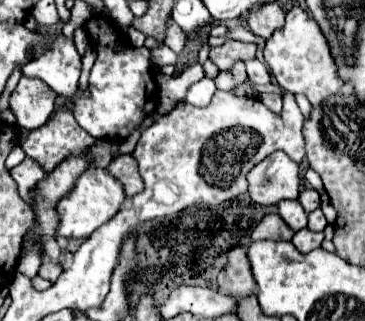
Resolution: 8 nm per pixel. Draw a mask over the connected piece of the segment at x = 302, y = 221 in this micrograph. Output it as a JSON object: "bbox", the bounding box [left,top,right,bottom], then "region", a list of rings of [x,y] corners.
{"bbox":[278,200,308,232],"region":[[[282,200],[280,204],[278,204],[278,210],[280,210],[280,216],[282,216],[282,220],[296,232],[296,230],[302,230],[302,228],[306,228],[306,218],[308,218],[308,214],[304,212],[304,208],[302,208],[302,204],[298,202],[298,200]]]}

